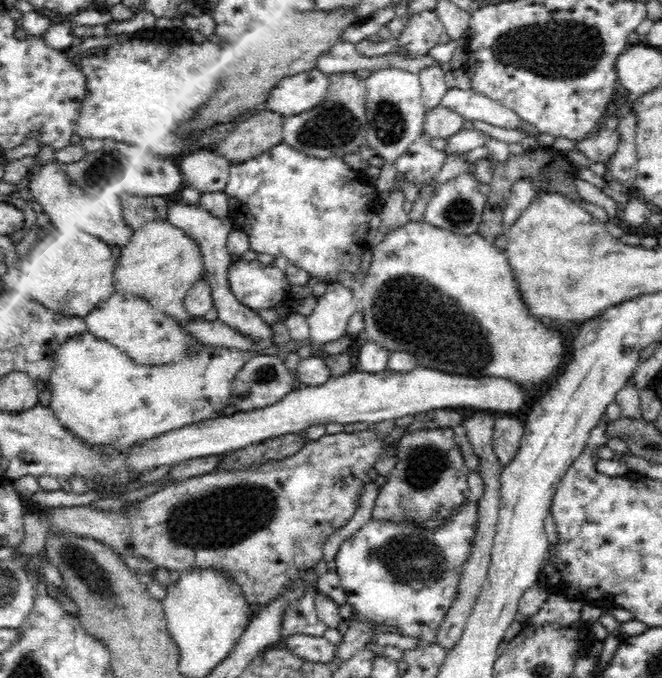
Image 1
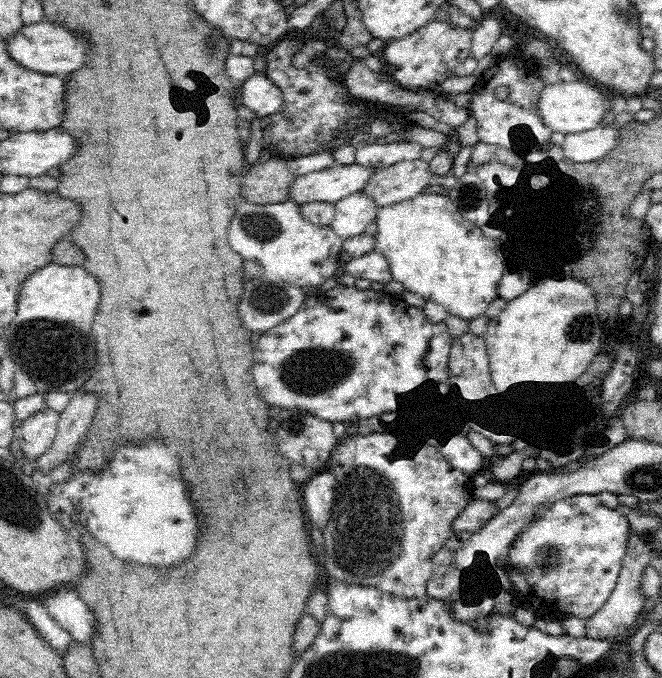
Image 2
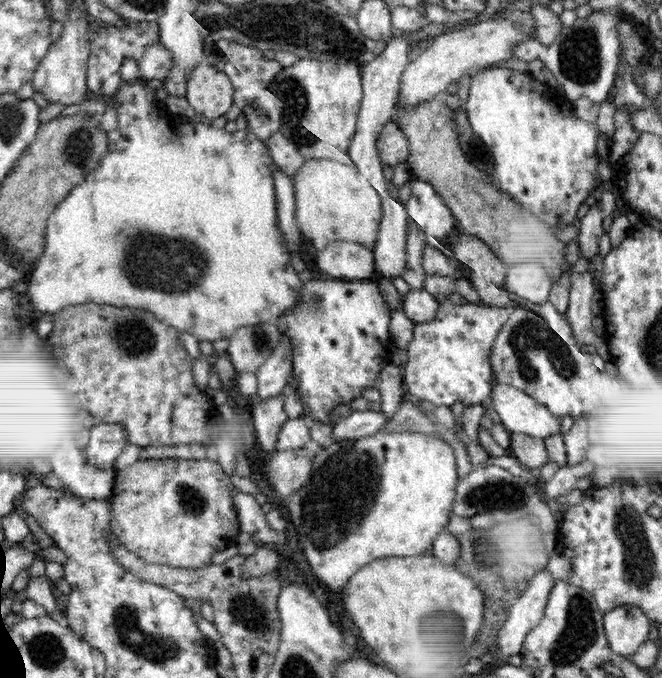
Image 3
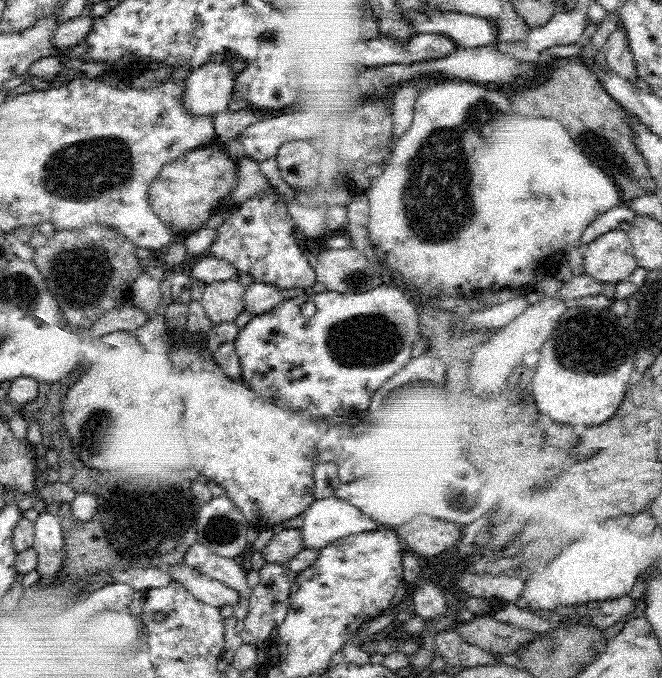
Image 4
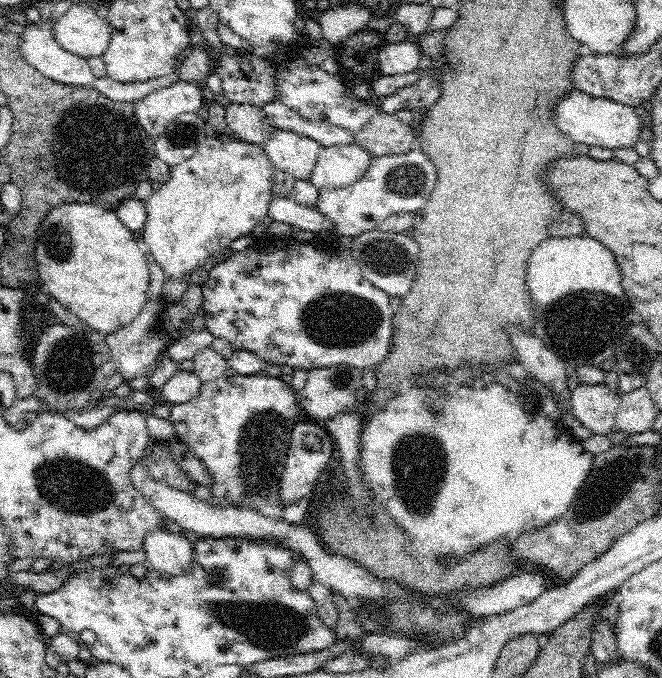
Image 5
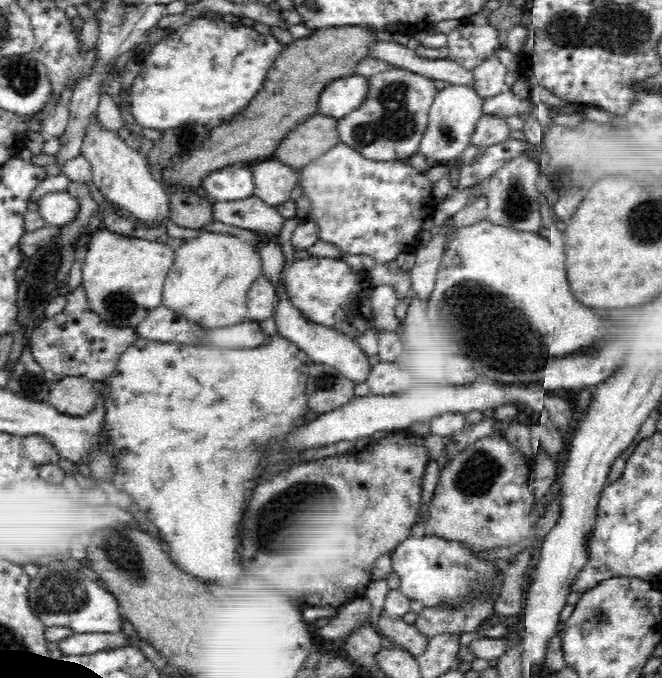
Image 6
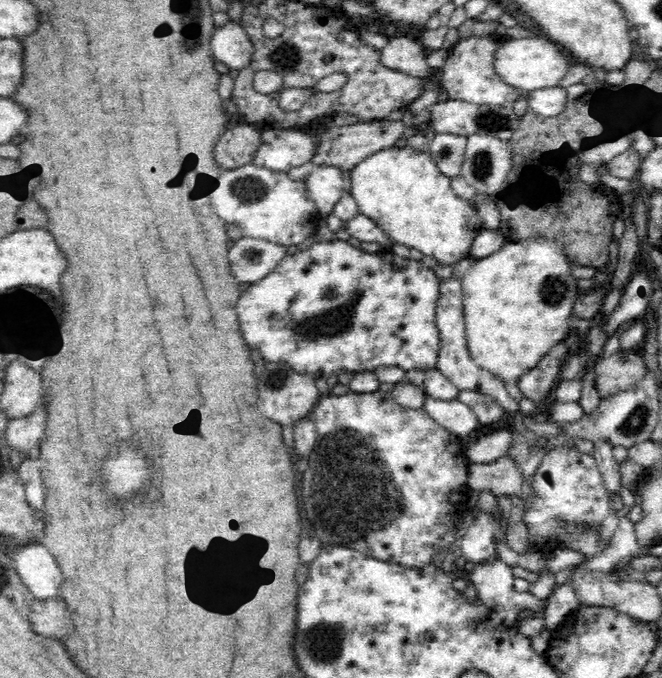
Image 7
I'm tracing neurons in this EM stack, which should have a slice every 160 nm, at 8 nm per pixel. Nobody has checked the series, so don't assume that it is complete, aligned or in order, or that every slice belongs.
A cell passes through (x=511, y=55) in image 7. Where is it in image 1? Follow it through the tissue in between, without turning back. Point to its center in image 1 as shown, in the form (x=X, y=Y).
(x=641, y=68)

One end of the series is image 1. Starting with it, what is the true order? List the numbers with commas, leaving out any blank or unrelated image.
1, 6, 3, 4, 5, 2, 7

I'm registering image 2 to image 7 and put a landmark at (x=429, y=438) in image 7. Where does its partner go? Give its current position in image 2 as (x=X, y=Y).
(x=447, y=480)

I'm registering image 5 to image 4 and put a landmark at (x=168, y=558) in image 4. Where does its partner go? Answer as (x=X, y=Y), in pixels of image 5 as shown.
(x=123, y=108)

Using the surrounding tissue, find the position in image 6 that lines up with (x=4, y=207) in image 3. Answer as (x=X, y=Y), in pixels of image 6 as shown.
(x=155, y=616)

